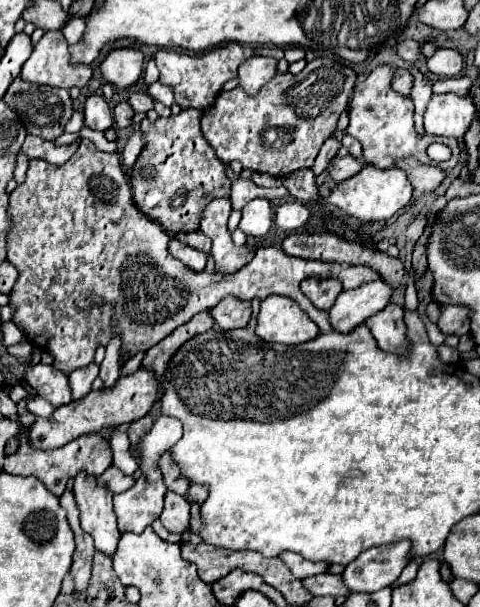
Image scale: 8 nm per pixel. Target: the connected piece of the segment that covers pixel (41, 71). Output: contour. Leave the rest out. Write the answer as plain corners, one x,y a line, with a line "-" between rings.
49,31
33,47
33,53
25,61
19,77
35,85
83,89
91,81
91,67
73,65
69,55
69,43
63,33

